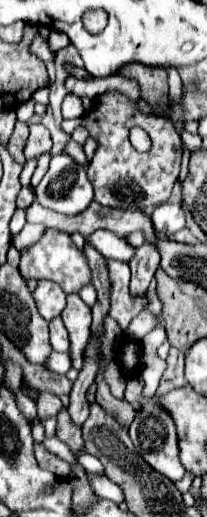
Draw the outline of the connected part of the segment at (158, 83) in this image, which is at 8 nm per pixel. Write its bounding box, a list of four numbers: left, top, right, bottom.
[118,64,168,106]

